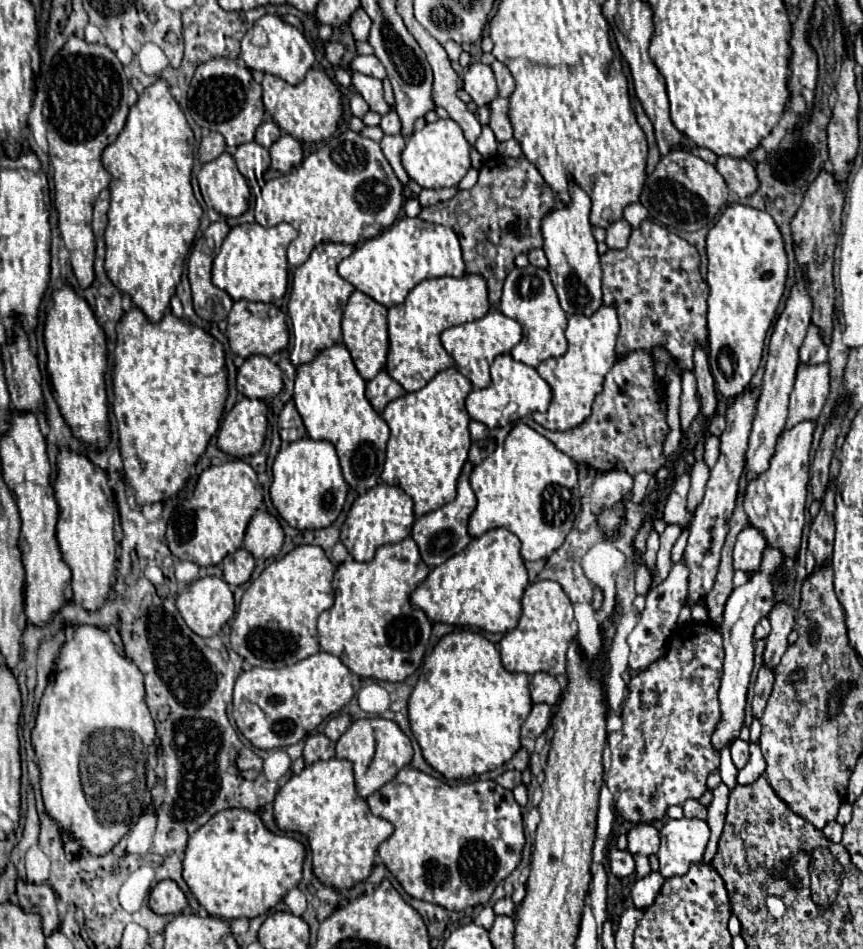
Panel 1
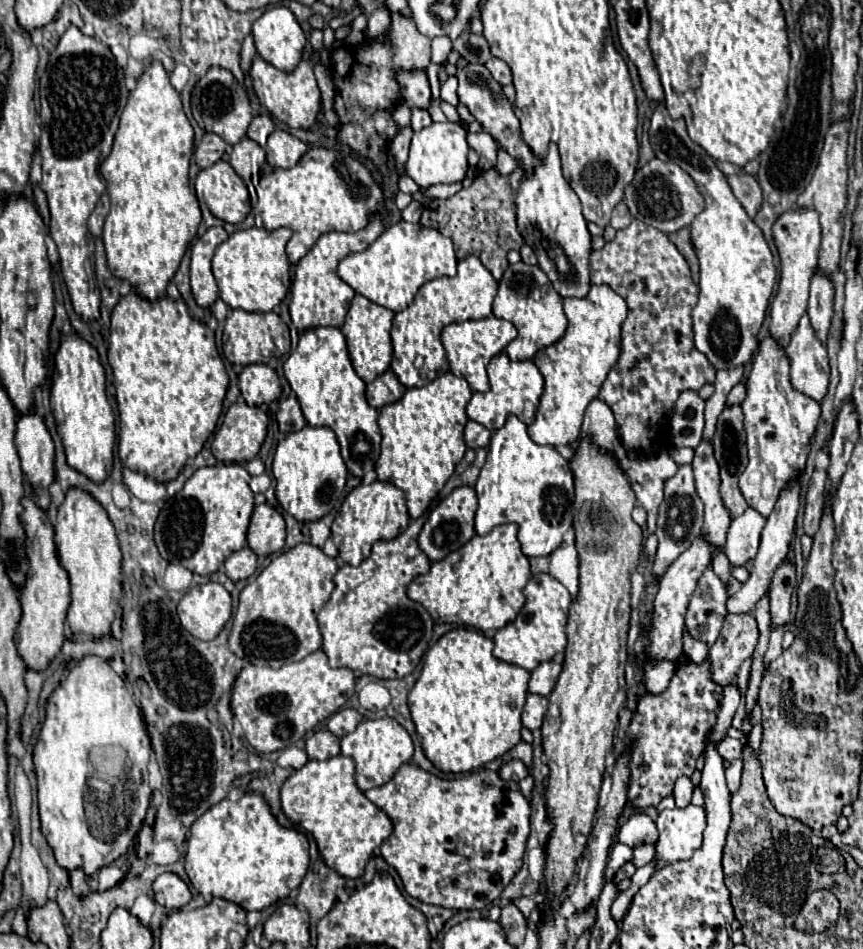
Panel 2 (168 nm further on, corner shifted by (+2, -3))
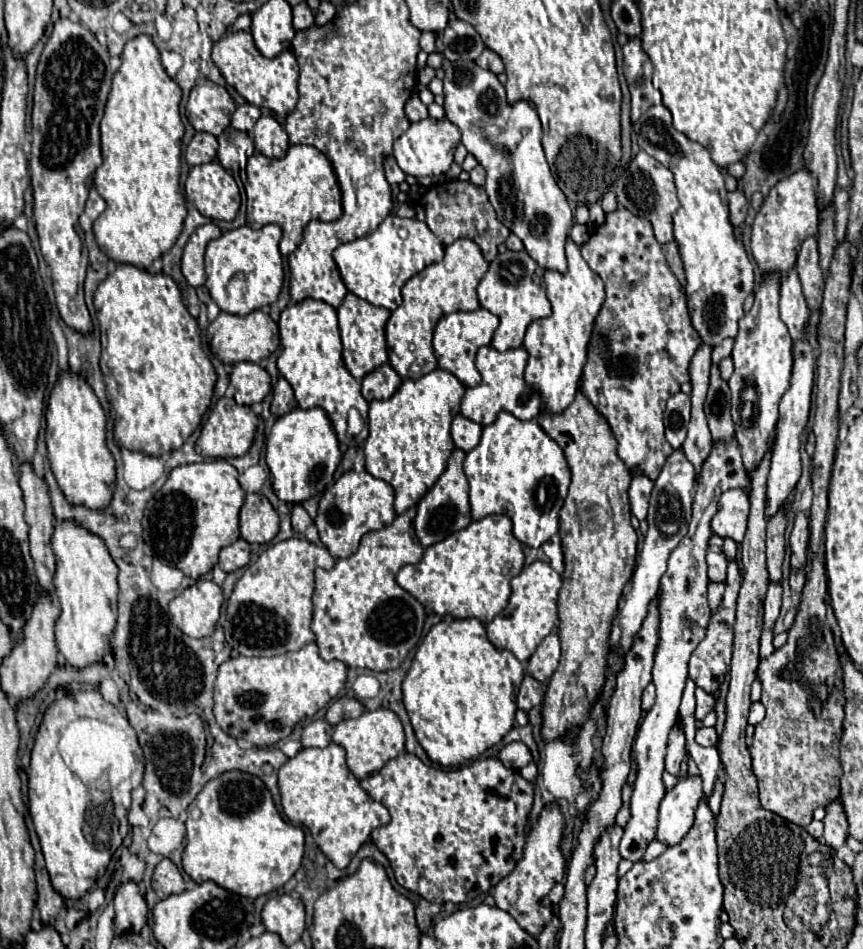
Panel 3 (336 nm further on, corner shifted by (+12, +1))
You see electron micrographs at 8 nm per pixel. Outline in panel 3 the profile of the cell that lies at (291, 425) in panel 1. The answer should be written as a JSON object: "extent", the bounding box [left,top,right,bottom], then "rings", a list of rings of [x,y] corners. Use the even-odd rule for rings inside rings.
{"extent":[271,375,297,417],"rings":[[[281,375],[275,389],[273,389],[273,401],[271,401],[271,413],[275,417],[281,417],[289,411],[293,411],[297,407],[297,401],[295,401],[295,395],[293,395],[293,389],[289,385],[289,381]]]}

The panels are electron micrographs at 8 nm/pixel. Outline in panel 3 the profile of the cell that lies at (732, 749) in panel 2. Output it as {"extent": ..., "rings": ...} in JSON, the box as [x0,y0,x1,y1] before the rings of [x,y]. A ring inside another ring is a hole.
{"extent":[695,727,717,747],"rings":[[[701,727],[701,729],[697,729],[695,741],[701,747],[715,747],[717,745],[717,733],[715,733],[713,727]]]}

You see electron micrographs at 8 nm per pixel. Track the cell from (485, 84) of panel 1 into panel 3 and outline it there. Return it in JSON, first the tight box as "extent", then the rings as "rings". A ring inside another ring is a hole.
{"extent":[443,61,573,271],"rings":[[[475,61],[443,63],[445,117],[461,131],[461,143],[485,169],[485,193],[497,219],[525,245],[525,251],[543,267],[567,271],[565,239],[573,225],[573,209],[553,179],[543,147],[537,111],[527,101],[509,103],[497,75],[477,67]]]}

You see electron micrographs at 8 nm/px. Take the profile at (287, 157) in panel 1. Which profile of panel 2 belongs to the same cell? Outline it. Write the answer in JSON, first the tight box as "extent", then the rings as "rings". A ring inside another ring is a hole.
{"extent":[265,129,307,169],"rings":[[[277,129],[269,135],[265,151],[268,165],[277,169],[287,169],[297,164],[301,155],[307,151],[307,145],[295,135],[283,129]]]}

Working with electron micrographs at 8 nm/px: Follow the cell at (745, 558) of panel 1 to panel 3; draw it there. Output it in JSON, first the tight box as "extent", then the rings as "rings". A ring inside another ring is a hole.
{"extent":[713,489,749,543],"rings":[[[743,489],[725,491],[719,499],[717,515],[713,517],[713,531],[719,537],[731,537],[741,543],[747,531],[747,515],[749,515],[749,497]]]}

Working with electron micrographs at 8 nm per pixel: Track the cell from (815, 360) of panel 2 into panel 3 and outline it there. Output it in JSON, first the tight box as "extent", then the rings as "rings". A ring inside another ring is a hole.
{"extent":[781,265,809,339],"rings":[[[793,265],[781,277],[781,319],[787,325],[793,339],[805,335],[807,317],[809,317],[809,307],[805,303],[805,295],[797,275],[797,265]]]}

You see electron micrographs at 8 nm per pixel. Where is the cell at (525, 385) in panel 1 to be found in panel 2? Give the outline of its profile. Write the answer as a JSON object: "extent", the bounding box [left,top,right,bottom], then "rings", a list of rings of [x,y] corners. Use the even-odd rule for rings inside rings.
{"extent":[467,353,543,431],"rings":[[[499,353],[487,365],[487,373],[489,373],[491,389],[487,393],[473,393],[473,397],[467,405],[469,419],[481,423],[489,431],[497,431],[499,427],[503,427],[503,423],[507,421],[509,415],[517,415],[519,419],[523,419],[529,425],[535,419],[535,415],[527,413],[525,409],[527,409],[527,405],[531,405],[535,411],[539,405],[539,399],[543,395],[543,375],[535,367],[535,363],[533,361],[511,361],[511,359],[507,359],[505,353]]]}

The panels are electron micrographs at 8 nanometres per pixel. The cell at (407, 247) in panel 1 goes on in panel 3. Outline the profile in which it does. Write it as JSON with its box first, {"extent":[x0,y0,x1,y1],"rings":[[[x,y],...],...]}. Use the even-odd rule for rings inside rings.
{"extent":[333,215,443,311],"rings":[[[389,215],[373,233],[339,245],[333,251],[333,259],[339,267],[343,283],[353,295],[369,301],[371,305],[393,311],[401,305],[401,287],[405,285],[405,281],[423,271],[427,265],[441,261],[443,245],[425,223],[417,219]]]}

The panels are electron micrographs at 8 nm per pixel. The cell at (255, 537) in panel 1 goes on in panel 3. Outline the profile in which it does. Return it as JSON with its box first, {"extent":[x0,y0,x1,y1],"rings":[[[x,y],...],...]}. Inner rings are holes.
{"extent":[241,493,279,543],"rings":[[[249,493],[241,507],[241,537],[249,543],[269,543],[279,531],[279,515],[261,493]]]}

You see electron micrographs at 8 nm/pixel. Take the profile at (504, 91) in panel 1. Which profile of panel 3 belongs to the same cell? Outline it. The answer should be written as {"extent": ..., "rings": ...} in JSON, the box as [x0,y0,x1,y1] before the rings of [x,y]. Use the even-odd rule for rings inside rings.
{"extent":[475,49,503,73],"rings":[[[485,49],[479,57],[477,57],[477,61],[475,61],[479,67],[483,67],[483,69],[489,69],[489,71],[493,71],[493,73],[501,73],[503,71],[503,61],[501,61],[501,57],[495,53],[495,51],[491,51],[491,49]]]}

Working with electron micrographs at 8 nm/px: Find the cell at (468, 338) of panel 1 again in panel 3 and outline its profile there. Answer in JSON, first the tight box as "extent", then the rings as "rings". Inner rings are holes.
{"extent":[433,309,499,387],"rings":[[[477,309],[471,313],[457,311],[451,315],[443,315],[435,327],[435,333],[433,333],[433,351],[435,351],[439,367],[443,371],[453,373],[465,387],[479,385],[481,375],[475,367],[475,353],[479,347],[491,343],[497,325],[499,325],[499,319],[485,309]]]}

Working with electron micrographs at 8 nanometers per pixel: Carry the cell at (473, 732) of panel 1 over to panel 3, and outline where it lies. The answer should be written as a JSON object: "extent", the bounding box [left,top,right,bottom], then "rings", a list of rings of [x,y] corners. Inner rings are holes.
{"extent":[403,619,523,767],"rings":[[[445,619],[433,625],[419,645],[409,673],[403,681],[405,709],[409,713],[417,741],[425,749],[429,759],[443,767],[457,767],[471,759],[477,759],[489,747],[499,743],[515,725],[515,697],[523,677],[523,665],[511,651],[501,651],[493,647],[493,643],[489,643],[485,625],[479,619]]]}

